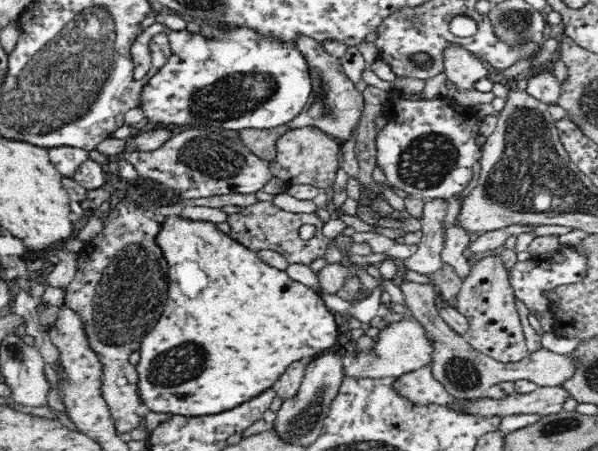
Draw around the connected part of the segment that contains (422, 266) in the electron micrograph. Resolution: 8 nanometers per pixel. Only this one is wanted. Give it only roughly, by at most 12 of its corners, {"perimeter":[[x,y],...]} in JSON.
{"perimeter":[[426,199],[417,252],[407,270],[431,275],[443,267],[444,199]]}

